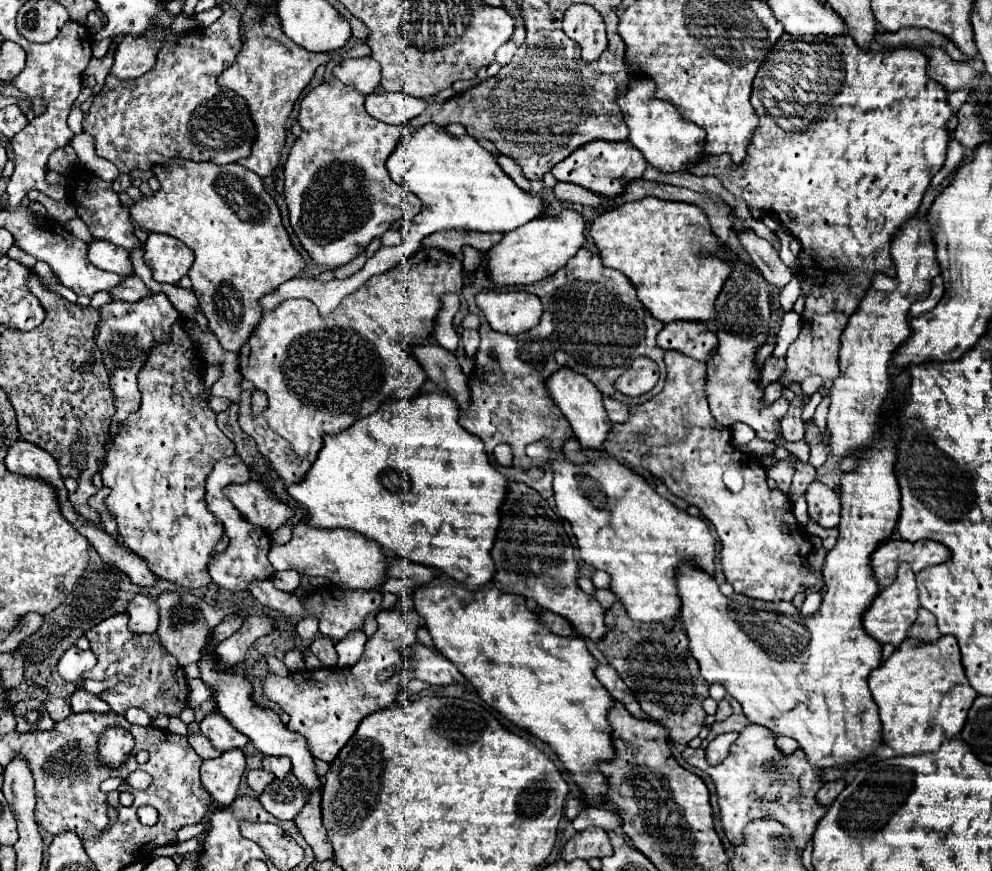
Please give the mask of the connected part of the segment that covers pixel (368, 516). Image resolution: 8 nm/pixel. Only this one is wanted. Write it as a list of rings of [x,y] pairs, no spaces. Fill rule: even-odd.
[[[420,393],[416,396],[416,399],[410,399],[410,401],[388,401],[374,415],[368,415],[368,417],[356,421],[350,429],[346,429],[346,431],[342,431],[338,435],[326,437],[324,447],[318,453],[318,459],[314,461],[314,465],[306,473],[306,479],[302,483],[290,485],[286,491],[294,501],[298,501],[302,507],[306,507],[308,523],[314,525],[314,527],[320,527],[320,529],[344,527],[344,529],[358,531],[364,537],[370,537],[372,541],[380,543],[382,547],[390,549],[392,553],[396,553],[396,555],[400,555],[404,559],[410,559],[410,561],[426,565],[426,567],[440,569],[442,573],[446,573],[454,581],[460,581],[460,583],[466,581],[466,585],[478,585],[478,587],[486,585],[486,583],[492,581],[494,571],[496,571],[494,561],[490,557],[490,549],[492,549],[492,545],[496,541],[496,533],[498,533],[498,527],[500,527],[500,507],[502,507],[504,495],[508,491],[508,485],[506,485],[508,479],[490,465],[488,455],[486,455],[484,447],[482,447],[482,439],[474,439],[472,433],[464,431],[458,425],[458,413],[460,413],[458,403],[447,393]]]

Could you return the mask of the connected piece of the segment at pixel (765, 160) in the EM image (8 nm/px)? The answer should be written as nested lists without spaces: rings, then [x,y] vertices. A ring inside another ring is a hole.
[[[824,35],[814,37],[812,41],[800,41],[798,51],[786,51],[788,57],[784,57],[784,63],[762,63],[754,85],[752,85],[752,107],[756,109],[756,115],[760,119],[758,127],[754,129],[752,141],[748,145],[748,155],[742,163],[732,163],[732,161],[720,161],[720,157],[708,157],[708,161],[702,161],[700,165],[694,167],[696,175],[714,175],[722,181],[722,185],[736,197],[744,199],[748,203],[750,209],[758,209],[764,213],[774,213],[778,215],[780,223],[784,227],[788,227],[792,231],[792,235],[800,241],[802,251],[798,253],[798,273],[790,281],[790,285],[786,285],[780,292],[780,308],[785,310],[785,300],[797,300],[802,295],[800,283],[804,277],[814,279],[814,289],[808,293],[806,303],[804,303],[804,313],[802,313],[802,321],[806,325],[810,325],[808,329],[800,329],[798,339],[788,347],[786,351],[786,371],[780,377],[780,381],[786,385],[788,381],[802,381],[804,377],[810,375],[818,375],[826,381],[834,381],[838,377],[838,349],[840,349],[840,335],[846,327],[848,317],[852,315],[852,311],[856,309],[856,303],[864,297],[864,291],[868,289],[868,277],[872,277],[874,273],[884,273],[888,277],[896,275],[896,267],[894,261],[890,257],[890,241],[892,241],[892,233],[906,223],[906,219],[910,219],[924,197],[924,191],[928,189],[932,177],[942,169],[944,161],[946,161],[946,149],[948,149],[948,141],[950,135],[946,131],[946,121],[954,115],[954,111],[950,109],[950,105],[946,103],[946,91],[944,87],[938,87],[938,83],[930,83],[930,79],[926,77],[926,55],[922,55],[920,51],[914,51],[910,47],[902,47],[902,49],[894,49],[894,51],[870,51],[870,55],[866,55],[864,51],[858,51],[858,47],[854,47],[854,39],[850,39],[848,35],[840,35],[834,39],[826,39]]]

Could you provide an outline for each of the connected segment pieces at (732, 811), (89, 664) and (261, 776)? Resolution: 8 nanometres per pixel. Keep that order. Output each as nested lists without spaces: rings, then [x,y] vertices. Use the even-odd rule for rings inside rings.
[[[728,695],[726,701],[732,703],[734,713],[726,721],[712,725],[710,739],[722,733],[728,733],[728,731],[736,731],[738,739],[732,743],[730,755],[716,767],[708,765],[704,757],[704,747],[706,747],[706,741],[704,741],[700,749],[686,747],[682,751],[682,757],[688,765],[698,767],[712,777],[716,785],[718,805],[720,805],[722,831],[732,845],[742,843],[742,827],[746,827],[746,823],[760,819],[760,817],[772,817],[784,823],[792,831],[798,853],[802,853],[818,821],[826,813],[826,807],[818,805],[814,799],[818,789],[824,785],[820,779],[820,769],[812,769],[810,763],[806,763],[806,757],[802,755],[800,749],[794,755],[788,755],[788,757],[782,755],[774,745],[774,733],[770,733],[766,727],[748,723],[746,715],[742,713],[740,703],[734,697]]]
[[[76,645],[70,647],[70,651],[66,651],[58,663],[58,673],[66,679],[66,681],[80,681],[84,671],[90,671],[96,665],[96,655],[92,651],[82,651]]]
[[[264,769],[250,771],[250,773],[248,773],[248,777],[246,777],[246,781],[248,781],[250,789],[252,789],[252,791],[256,791],[256,793],[262,793],[262,791],[264,791],[264,787],[266,787],[272,779],[274,779],[274,773],[264,771]]]

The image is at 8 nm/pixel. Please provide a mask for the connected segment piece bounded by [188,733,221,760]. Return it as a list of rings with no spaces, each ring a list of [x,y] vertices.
[[[202,733],[188,734],[188,742],[191,747],[202,757],[204,760],[213,759],[221,755],[221,751],[214,748],[210,740]]]

